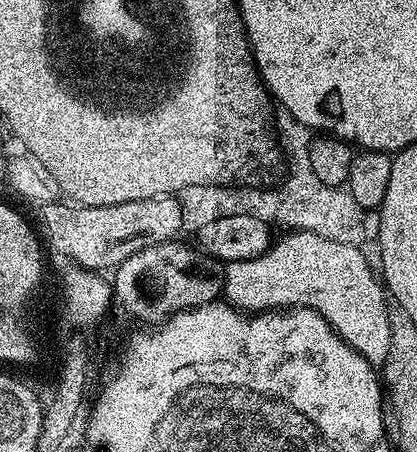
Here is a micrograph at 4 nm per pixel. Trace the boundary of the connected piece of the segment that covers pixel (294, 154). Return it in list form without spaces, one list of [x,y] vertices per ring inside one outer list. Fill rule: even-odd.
[[[280,109],[273,118],[273,130],[277,135],[277,145],[281,151],[282,157],[287,162],[287,170],[291,175],[284,180],[280,186],[273,186],[269,190],[260,188],[258,192],[249,192],[249,190],[223,190],[221,194],[221,204],[213,202],[213,208],[205,208],[205,220],[215,218],[215,215],[231,214],[231,212],[249,212],[256,214],[259,218],[276,220],[277,227],[292,230],[312,230],[326,238],[332,238],[338,242],[350,242],[353,246],[360,248],[374,247],[379,241],[379,215],[376,211],[361,208],[357,200],[345,188],[338,186],[326,186],[321,184],[316,178],[311,176],[311,165],[307,155],[307,145],[310,144],[313,137],[312,131],[307,126],[301,124],[299,120],[291,115],[288,110]]]

